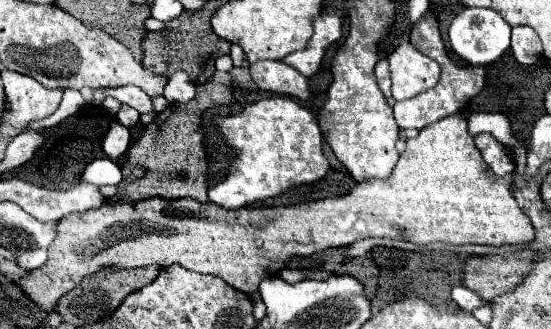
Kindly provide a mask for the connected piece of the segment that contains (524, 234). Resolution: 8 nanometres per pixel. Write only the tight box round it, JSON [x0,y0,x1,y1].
[16,115,534,313]

